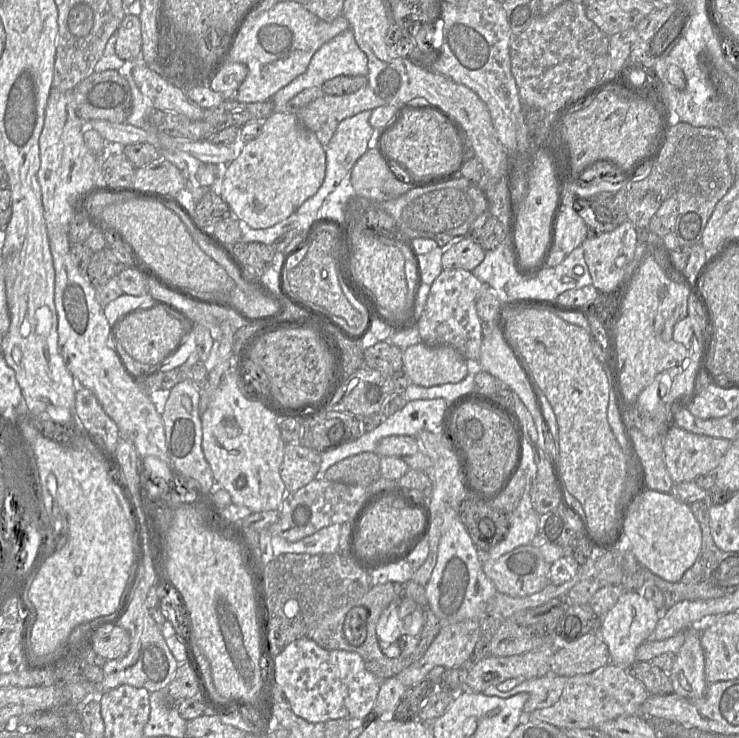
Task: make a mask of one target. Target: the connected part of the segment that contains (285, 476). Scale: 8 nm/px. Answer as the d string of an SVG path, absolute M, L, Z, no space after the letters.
M286 443L280 466L281 479L289 492L295 492L317 476L321 453L300 443Z

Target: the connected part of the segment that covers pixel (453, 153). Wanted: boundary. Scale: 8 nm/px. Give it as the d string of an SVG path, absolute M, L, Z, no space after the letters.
M405 108L396 126L384 135L382 147L417 178L451 175L457 170L461 159L461 147L453 127L432 110Z

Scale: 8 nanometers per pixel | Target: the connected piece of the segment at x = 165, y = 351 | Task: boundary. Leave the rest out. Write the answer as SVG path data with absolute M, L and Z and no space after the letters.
M157 304L149 309L128 313L116 322L112 330L114 337L134 360L145 364L158 364L175 353L183 343L185 334L191 331L191 326Z

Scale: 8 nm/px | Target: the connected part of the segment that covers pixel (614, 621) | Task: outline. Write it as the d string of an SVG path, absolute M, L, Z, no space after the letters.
M636 591L624 592L611 610L601 617L599 635L608 647L611 662L630 668L636 661L637 649L647 641L659 620L659 609Z

